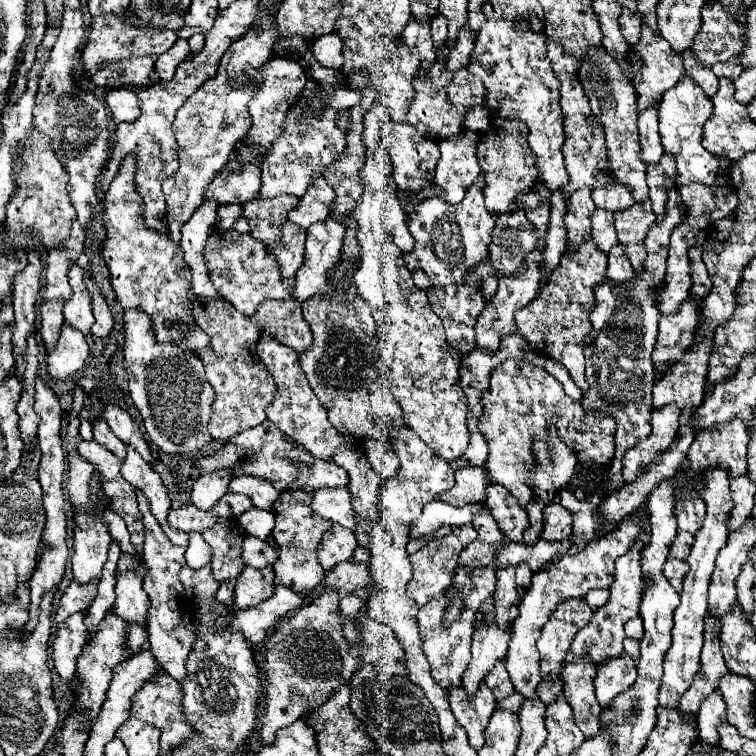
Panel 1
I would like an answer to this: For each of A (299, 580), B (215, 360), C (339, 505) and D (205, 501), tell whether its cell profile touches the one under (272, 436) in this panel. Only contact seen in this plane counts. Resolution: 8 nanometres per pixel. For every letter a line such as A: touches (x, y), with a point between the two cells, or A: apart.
A: touches (297, 488)
B: touches (245, 429)
C: touches (329, 487)
D: touches (219, 469)

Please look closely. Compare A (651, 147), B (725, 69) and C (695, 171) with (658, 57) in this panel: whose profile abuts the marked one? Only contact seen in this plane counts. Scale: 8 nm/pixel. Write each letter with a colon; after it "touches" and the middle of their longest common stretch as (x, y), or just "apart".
A: touches (647, 107)
B: apart
C: touches (668, 88)

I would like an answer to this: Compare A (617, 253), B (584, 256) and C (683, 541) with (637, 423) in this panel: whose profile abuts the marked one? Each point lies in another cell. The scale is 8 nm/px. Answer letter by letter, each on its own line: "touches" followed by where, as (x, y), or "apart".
A: touches (622, 282)
B: touches (589, 333)
C: apart

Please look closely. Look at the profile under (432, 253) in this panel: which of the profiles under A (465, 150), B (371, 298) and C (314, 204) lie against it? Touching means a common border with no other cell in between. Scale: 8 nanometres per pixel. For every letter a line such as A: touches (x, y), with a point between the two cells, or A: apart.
A: touches (446, 199)
B: touches (405, 263)
C: apart

